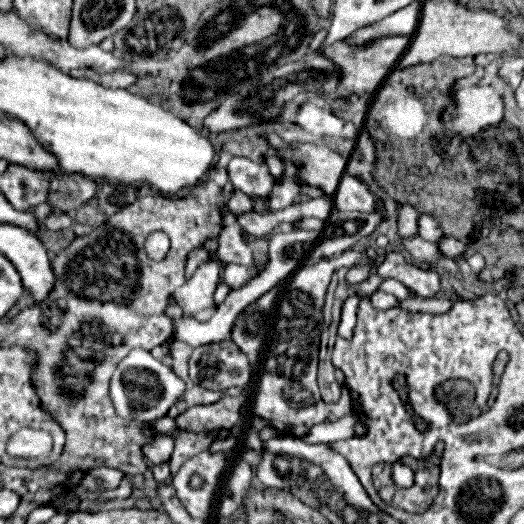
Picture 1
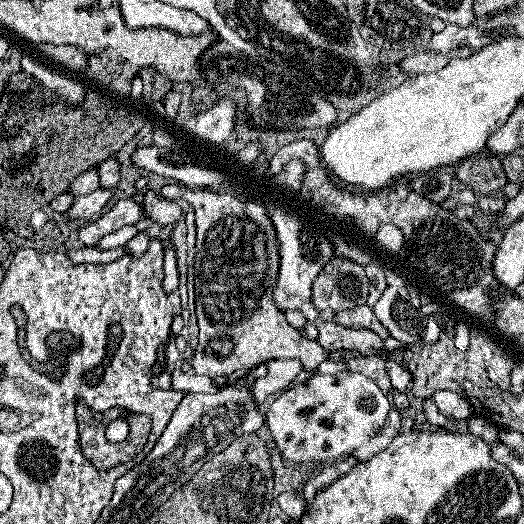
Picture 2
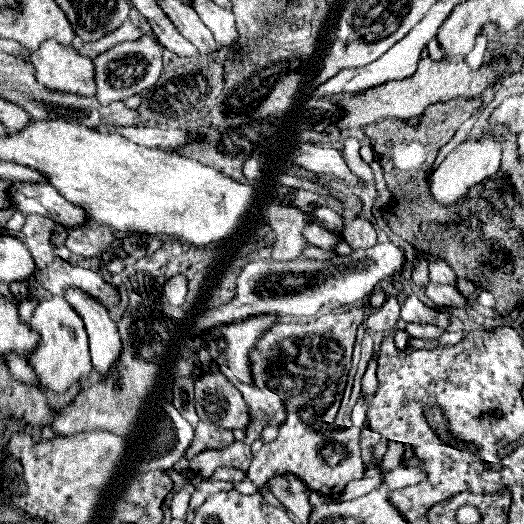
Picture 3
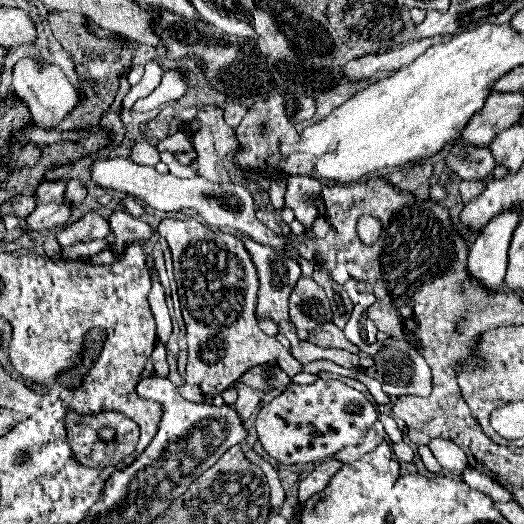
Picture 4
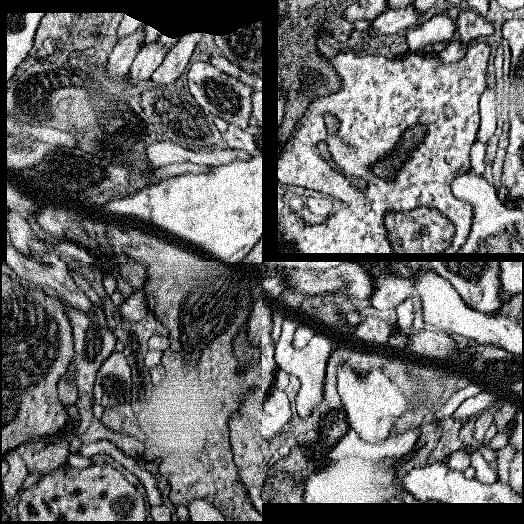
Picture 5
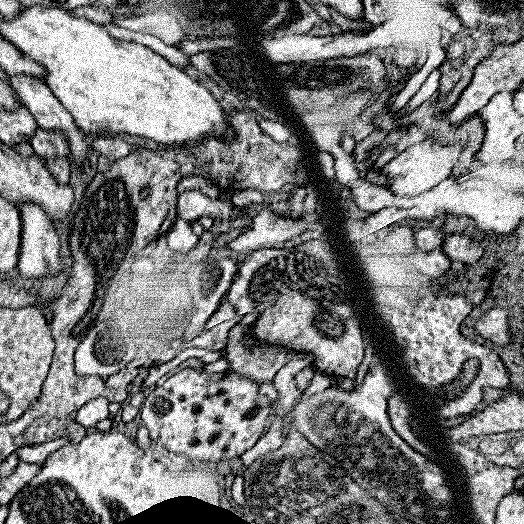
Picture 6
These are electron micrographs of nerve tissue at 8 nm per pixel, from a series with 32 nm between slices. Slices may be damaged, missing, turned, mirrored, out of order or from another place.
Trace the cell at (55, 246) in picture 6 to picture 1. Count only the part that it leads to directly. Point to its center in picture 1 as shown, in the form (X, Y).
(24, 250)

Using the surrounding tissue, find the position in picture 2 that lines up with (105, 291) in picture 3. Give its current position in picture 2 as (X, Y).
(502, 218)

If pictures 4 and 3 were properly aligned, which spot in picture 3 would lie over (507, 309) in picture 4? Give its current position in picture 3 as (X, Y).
(92, 410)

